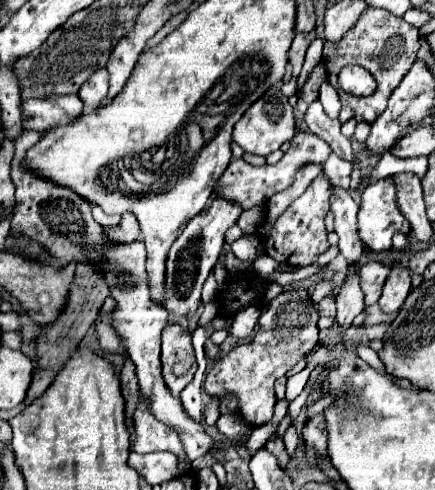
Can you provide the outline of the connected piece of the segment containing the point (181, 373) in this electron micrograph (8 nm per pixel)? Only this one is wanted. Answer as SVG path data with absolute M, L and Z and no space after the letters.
M174 322L166 324L162 332L162 376L174 396L179 397L180 390L188 384L188 380L194 378L194 370L196 370L196 356L192 348L192 332L182 330L182 326Z

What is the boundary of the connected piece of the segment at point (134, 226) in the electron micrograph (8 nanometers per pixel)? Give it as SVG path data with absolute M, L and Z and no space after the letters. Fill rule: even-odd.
M124 212L120 224L116 224L116 228L102 228L104 236L108 236L108 240L112 240L112 244L130 244L134 240L140 240L140 228L138 228L138 220L134 214Z

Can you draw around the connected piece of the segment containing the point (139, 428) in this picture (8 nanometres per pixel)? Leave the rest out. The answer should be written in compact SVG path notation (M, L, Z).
M142 400L142 404L136 410L134 416L134 428L136 428L136 436L132 442L132 450L134 452L158 452L158 450L168 450L174 452L180 458L180 472L188 472L190 464L184 458L184 448L182 442L178 438L178 434L168 428L166 424L158 422L148 410L146 410L146 402Z

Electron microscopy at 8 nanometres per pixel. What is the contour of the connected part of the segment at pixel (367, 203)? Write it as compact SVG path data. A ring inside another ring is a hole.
M382 178L362 192L358 236L370 250L390 250L396 232L410 234L410 224L398 208L394 178Z

